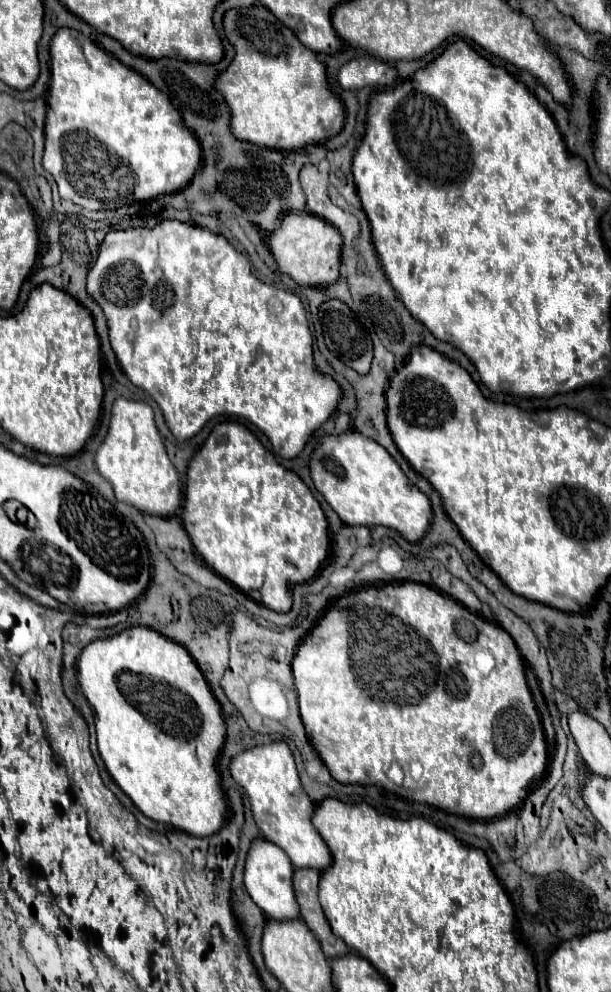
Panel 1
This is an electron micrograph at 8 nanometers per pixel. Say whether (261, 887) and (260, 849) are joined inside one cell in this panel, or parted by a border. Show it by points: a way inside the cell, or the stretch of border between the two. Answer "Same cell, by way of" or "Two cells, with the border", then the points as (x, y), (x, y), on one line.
Same cell, by way of (252, 870)

